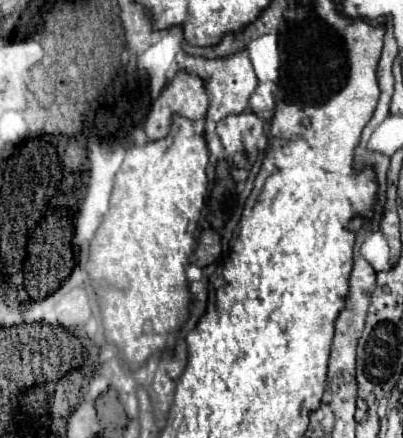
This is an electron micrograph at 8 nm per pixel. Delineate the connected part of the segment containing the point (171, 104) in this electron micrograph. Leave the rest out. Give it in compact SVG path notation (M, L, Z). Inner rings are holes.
M179 73L155 101L151 113L145 121L147 141L165 139L169 135L173 115L199 121L207 115L209 97L205 93L205 83L189 73Z

